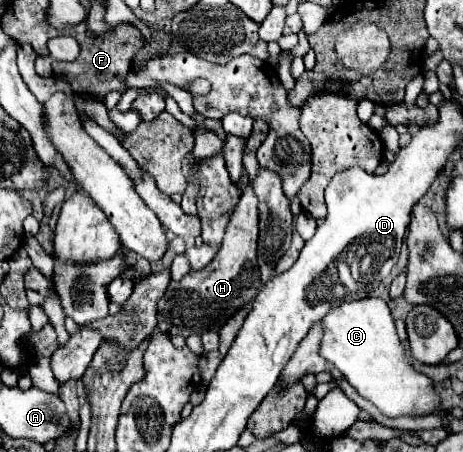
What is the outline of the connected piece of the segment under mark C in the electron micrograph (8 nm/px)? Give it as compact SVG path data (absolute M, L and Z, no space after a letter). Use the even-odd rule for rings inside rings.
M367 297L337 305L329 309L329 313L321 319L321 327L321 357L333 363L347 377L347 381L383 415L401 417L435 413L439 395L429 377L417 373L411 367L407 349L397 337L389 305L383 299Z

